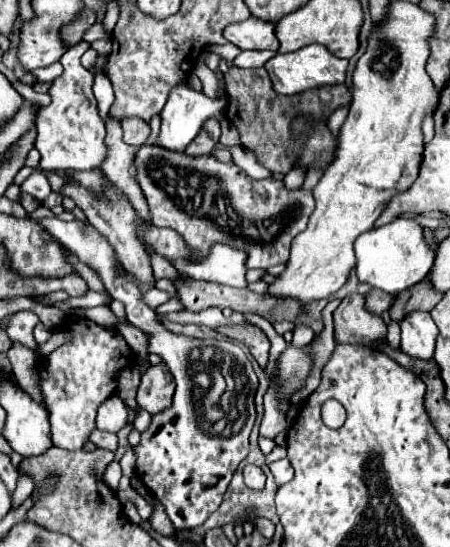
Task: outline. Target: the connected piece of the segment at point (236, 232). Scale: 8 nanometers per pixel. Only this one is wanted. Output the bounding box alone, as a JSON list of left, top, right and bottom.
[135,144,315,270]

